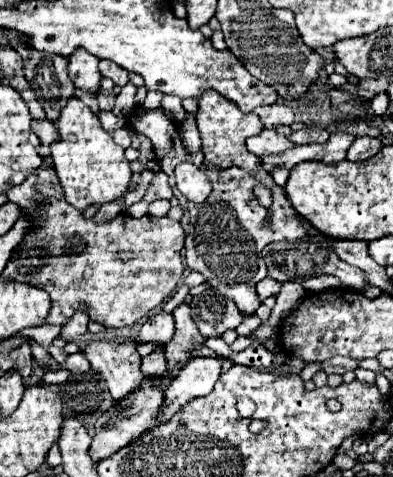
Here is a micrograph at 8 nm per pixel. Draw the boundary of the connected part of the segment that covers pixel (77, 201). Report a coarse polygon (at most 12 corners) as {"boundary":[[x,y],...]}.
{"boundary":[[68,99],[52,161],[70,205],[118,201],[132,169],[98,117]]}

